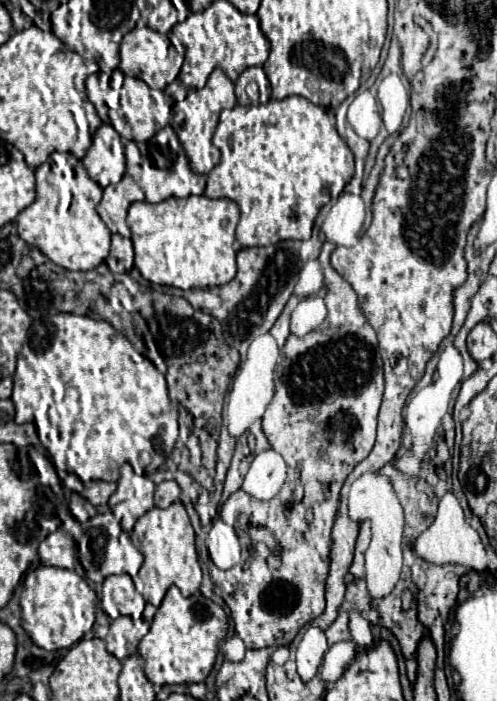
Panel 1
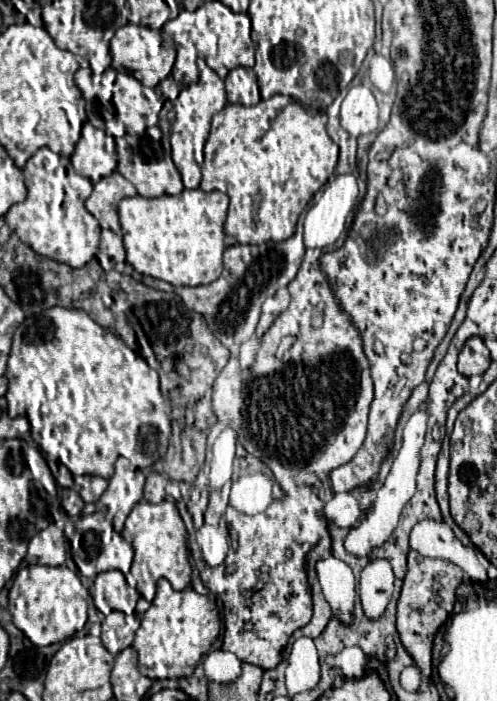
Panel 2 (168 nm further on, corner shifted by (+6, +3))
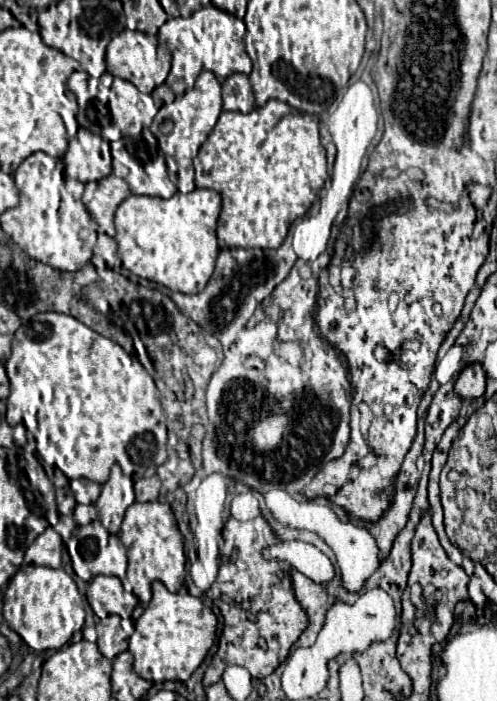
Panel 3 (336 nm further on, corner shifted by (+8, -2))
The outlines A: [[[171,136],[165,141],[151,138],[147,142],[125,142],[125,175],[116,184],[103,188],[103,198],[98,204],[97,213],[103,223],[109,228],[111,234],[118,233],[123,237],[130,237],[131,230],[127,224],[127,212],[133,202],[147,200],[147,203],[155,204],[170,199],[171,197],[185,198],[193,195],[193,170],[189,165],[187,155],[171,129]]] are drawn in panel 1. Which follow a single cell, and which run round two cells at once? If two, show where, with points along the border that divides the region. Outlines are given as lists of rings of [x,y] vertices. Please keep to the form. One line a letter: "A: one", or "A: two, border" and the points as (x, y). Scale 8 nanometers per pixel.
A: two, border (125, 174), (136, 183), (145, 199)

